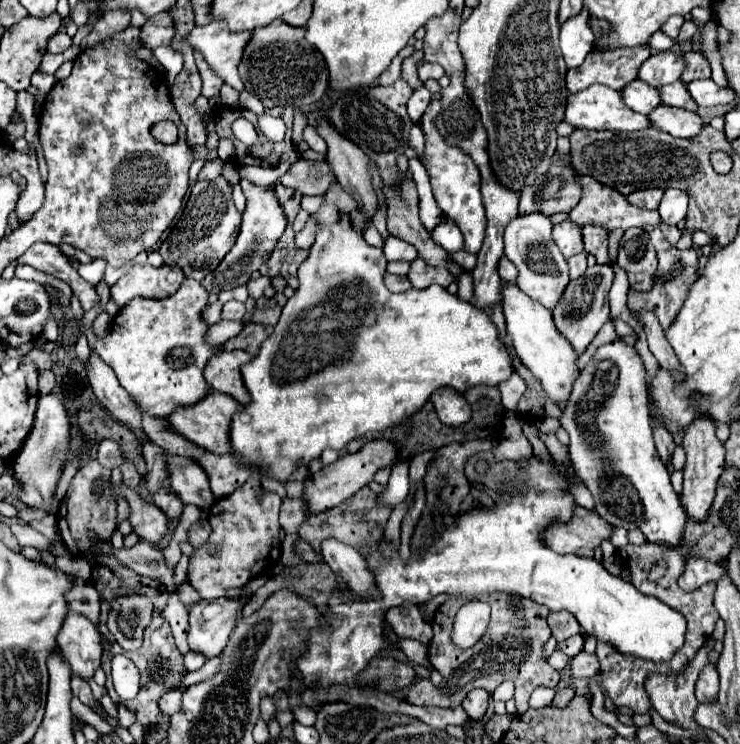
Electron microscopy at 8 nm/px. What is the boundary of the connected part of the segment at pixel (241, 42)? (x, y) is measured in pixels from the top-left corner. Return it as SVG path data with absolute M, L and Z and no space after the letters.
M217 20L207 26L195 26L193 32L185 38L193 48L201 50L207 58L209 66L223 78L225 84L235 90L243 90L243 82L239 78L237 66L241 62L243 50L251 40L253 32L231 32L225 22Z

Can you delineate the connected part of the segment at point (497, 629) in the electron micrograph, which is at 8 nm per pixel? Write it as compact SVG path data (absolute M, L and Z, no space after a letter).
M489 594L479 598L491 606L491 620L489 620L489 628L485 636L469 650L459 650L451 642L453 620L457 610L465 604L465 600L451 598L435 612L431 620L435 636L429 644L427 656L433 668L443 676L443 682L439 688L435 688L431 680L417 680L417 684L407 692L407 700L411 704L455 708L455 706L461 706L461 702L473 688L485 688L489 694L493 694L501 682L513 680L517 706L519 706L519 712L523 714L529 708L529 696L535 688L539 686L555 688L559 684L561 680L559 672L555 672L543 656L543 646L551 636L551 630L547 626L549 608L535 604L527 598L507 596L507 594Z

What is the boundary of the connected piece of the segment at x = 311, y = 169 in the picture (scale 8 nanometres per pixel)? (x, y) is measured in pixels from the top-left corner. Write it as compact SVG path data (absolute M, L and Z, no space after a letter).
M299 158L293 168L289 168L289 172L283 176L283 184L285 186L293 186L295 190L299 190L301 194L325 194L325 190L333 184L335 174L331 172L327 160L317 160L317 162L309 162L305 158Z

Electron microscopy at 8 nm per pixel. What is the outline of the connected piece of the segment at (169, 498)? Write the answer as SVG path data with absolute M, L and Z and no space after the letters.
M161 488L161 490L153 492L153 500L173 520L179 518L181 512L183 512L183 502L179 500L179 496L175 492L169 492L167 488Z

